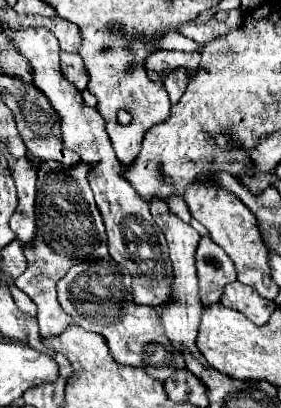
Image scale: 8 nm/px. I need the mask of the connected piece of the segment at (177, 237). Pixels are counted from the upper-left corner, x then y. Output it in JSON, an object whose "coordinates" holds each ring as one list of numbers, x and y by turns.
{"coordinates":[[151,200,151,214,157,222,157,226,161,226,165,238,167,238,167,246,169,246,169,256,171,256,171,262,173,262,173,292,169,296,169,304,165,304,163,308,163,314,161,314,161,320,163,320,163,326,165,326,165,336,169,338,169,342,175,346,175,348,187,348,205,368,211,368,209,364,205,364,201,352,197,350,195,346,195,338,197,338,197,332,199,332,199,320,201,320,201,310,203,310,203,304,199,300,199,294,197,294,197,276,195,276,195,248,197,248,197,242,199,242,199,232,193,230,189,224,181,222,177,216,169,214,167,210,167,202,165,200]]}

